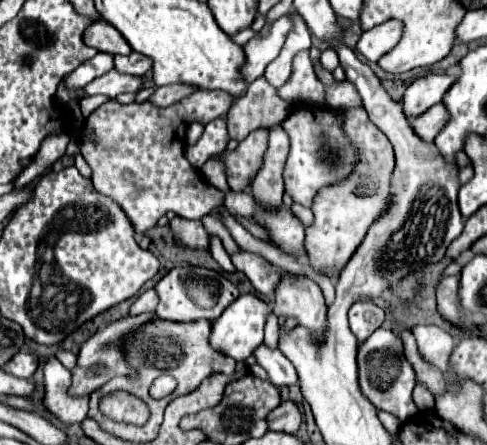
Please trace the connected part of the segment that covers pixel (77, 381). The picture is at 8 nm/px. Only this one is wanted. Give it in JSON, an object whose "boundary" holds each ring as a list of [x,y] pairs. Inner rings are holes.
{"boundary":[[[144,313],[144,315],[136,315],[136,317],[126,317],[126,319],[118,319],[112,325],[108,325],[106,329],[94,333],[82,347],[80,353],[76,357],[76,367],[72,369],[72,387],[70,387],[70,395],[88,395],[88,391],[92,393],[94,389],[98,389],[100,385],[104,385],[106,381],[110,381],[116,375],[128,375],[132,373],[132,369],[126,365],[124,361],[124,353],[122,353],[122,337],[130,331],[134,331],[136,327],[140,327],[142,323],[146,323],[148,319],[152,319],[152,313]]]}

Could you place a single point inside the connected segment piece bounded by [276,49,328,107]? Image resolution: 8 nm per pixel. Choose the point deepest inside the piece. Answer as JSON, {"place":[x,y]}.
{"place":[303,84]}

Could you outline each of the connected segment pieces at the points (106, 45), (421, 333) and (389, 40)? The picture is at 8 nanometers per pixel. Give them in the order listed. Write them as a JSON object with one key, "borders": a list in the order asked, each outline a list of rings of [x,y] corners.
{"borders":[[[[94,21],[86,29],[86,45],[110,55],[128,55],[132,51],[126,39],[106,21]]],[[[420,325],[420,327],[414,327],[412,333],[418,341],[418,349],[424,355],[424,359],[436,365],[442,371],[442,375],[448,377],[450,375],[448,357],[450,357],[450,351],[454,349],[456,339],[436,325]]],[[[390,19],[382,25],[372,27],[370,31],[364,31],[360,41],[356,43],[356,53],[364,55],[368,61],[376,61],[386,51],[390,51],[390,47],[394,47],[394,43],[398,43],[400,37],[402,37],[402,23]]]]}

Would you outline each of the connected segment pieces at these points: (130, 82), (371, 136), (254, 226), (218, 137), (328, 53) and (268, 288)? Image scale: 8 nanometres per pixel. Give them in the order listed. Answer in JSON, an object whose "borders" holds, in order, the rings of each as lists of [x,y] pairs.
{"borders":[[[[108,71],[102,77],[96,77],[84,87],[86,95],[96,95],[102,93],[106,97],[116,97],[120,93],[138,93],[142,89],[140,77],[132,75],[122,75],[118,71]]],[[[362,107],[358,109],[336,109],[346,115],[344,127],[348,137],[358,149],[358,165],[350,179],[344,179],[342,183],[324,187],[318,191],[312,213],[314,213],[314,225],[306,229],[306,255],[310,259],[310,267],[316,273],[322,273],[330,279],[336,279],[352,253],[358,249],[362,239],[366,237],[366,231],[370,223],[386,209],[388,189],[390,189],[390,175],[394,171],[394,151],[386,135],[370,123],[366,111]]],[[[240,219],[240,223],[256,237],[256,239],[260,239],[260,241],[266,241],[266,243],[270,243],[268,241],[268,233],[266,233],[266,229],[264,227],[260,227],[258,223],[254,223],[254,221],[246,221],[246,219]]],[[[218,117],[210,121],[204,127],[202,139],[196,145],[186,147],[186,157],[194,167],[202,167],[210,157],[220,155],[228,145],[228,133],[226,133],[226,117]]],[[[327,48],[321,53],[320,62],[330,72],[333,72],[339,66],[338,55],[332,48]]],[[[240,249],[238,253],[232,255],[232,263],[238,271],[242,271],[250,279],[250,283],[254,285],[256,291],[260,291],[264,295],[274,293],[274,287],[281,278],[281,270],[270,265],[262,255]]]]}

